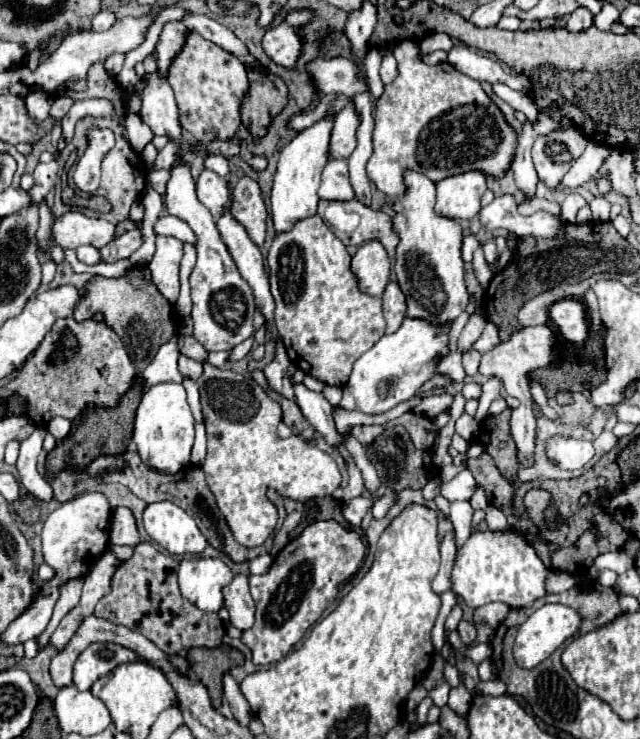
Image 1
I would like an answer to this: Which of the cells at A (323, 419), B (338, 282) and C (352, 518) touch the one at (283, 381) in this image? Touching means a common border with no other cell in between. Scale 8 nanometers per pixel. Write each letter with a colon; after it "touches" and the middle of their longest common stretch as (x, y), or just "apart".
A: touches (293, 390)
B: touches (286, 351)
C: apart

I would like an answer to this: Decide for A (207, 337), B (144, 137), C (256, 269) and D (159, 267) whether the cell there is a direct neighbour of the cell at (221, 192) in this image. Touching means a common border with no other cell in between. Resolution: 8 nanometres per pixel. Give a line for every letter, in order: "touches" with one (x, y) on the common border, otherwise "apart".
A: touches (203, 203)
B: apart
C: touches (222, 211)
D: apart

